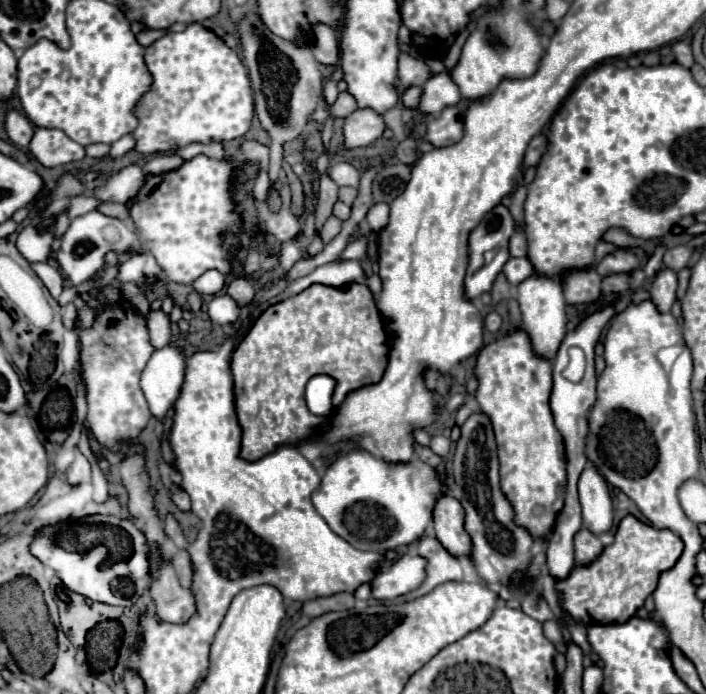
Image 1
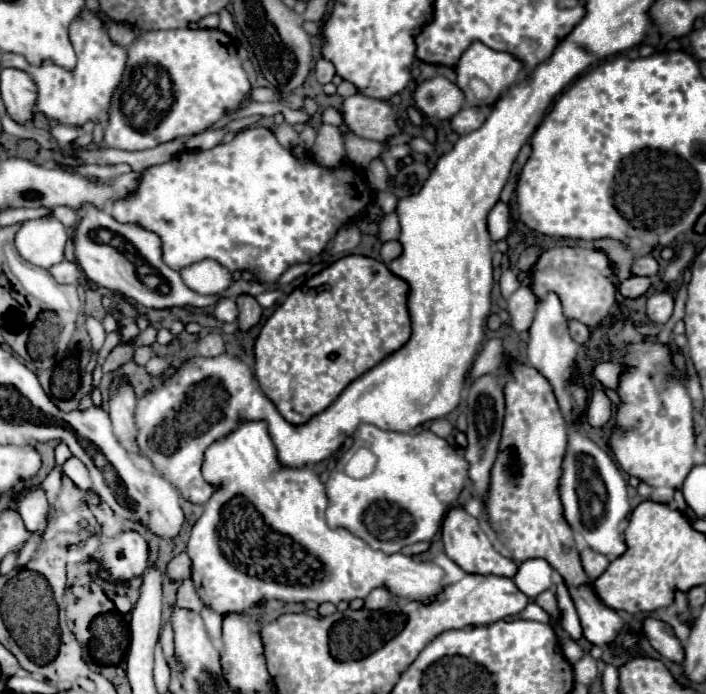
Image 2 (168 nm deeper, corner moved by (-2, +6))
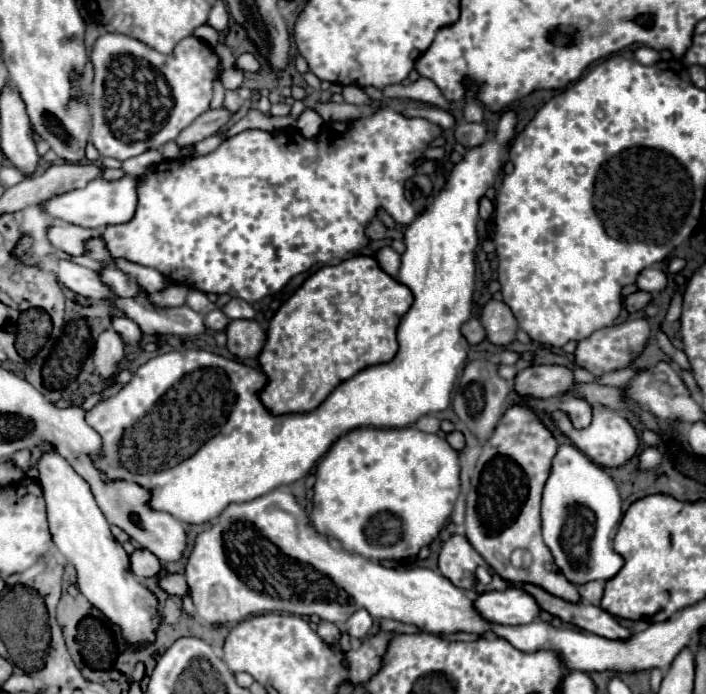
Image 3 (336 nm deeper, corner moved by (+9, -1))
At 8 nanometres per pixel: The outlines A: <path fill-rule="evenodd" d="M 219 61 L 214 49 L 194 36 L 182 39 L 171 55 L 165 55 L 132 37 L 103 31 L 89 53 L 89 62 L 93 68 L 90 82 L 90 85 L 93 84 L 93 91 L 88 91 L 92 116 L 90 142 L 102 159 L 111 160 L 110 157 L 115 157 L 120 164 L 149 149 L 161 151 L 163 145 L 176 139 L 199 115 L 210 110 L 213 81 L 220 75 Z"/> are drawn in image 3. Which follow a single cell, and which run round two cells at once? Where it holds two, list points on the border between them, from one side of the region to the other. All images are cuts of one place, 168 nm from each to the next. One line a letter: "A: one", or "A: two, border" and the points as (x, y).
A: one

